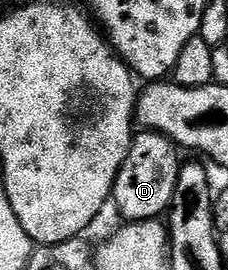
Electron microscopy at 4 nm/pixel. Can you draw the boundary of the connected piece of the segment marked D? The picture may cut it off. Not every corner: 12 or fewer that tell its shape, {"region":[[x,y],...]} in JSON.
{"region":[[135,133],[114,181],[127,223],[169,211],[179,147]]}

